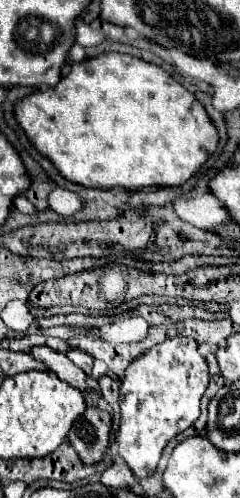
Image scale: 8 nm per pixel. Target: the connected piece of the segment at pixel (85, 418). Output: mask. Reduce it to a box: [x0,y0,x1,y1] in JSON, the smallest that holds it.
[68,406,112,466]

